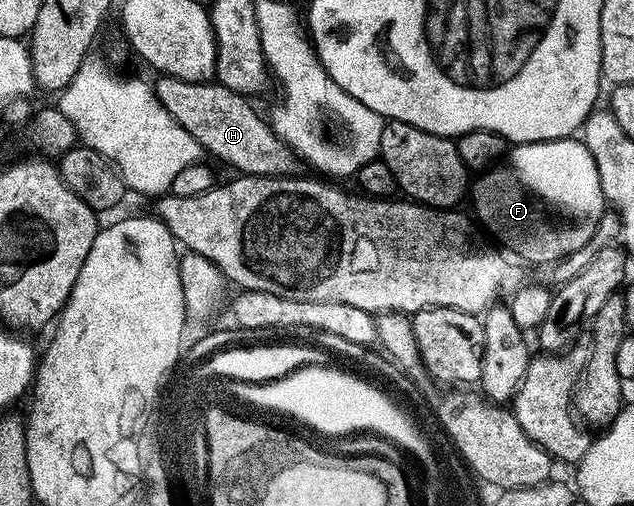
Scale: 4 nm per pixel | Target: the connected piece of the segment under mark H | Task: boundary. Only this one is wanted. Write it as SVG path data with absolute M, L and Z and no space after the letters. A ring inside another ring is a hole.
M161 75L158 83L152 84L159 105L175 117L195 141L199 141L202 152L214 155L221 163L234 167L242 175L272 175L293 177L298 174L299 160L286 143L278 137L268 122L252 107L244 95L227 89L216 81L196 83L183 81L179 77Z

